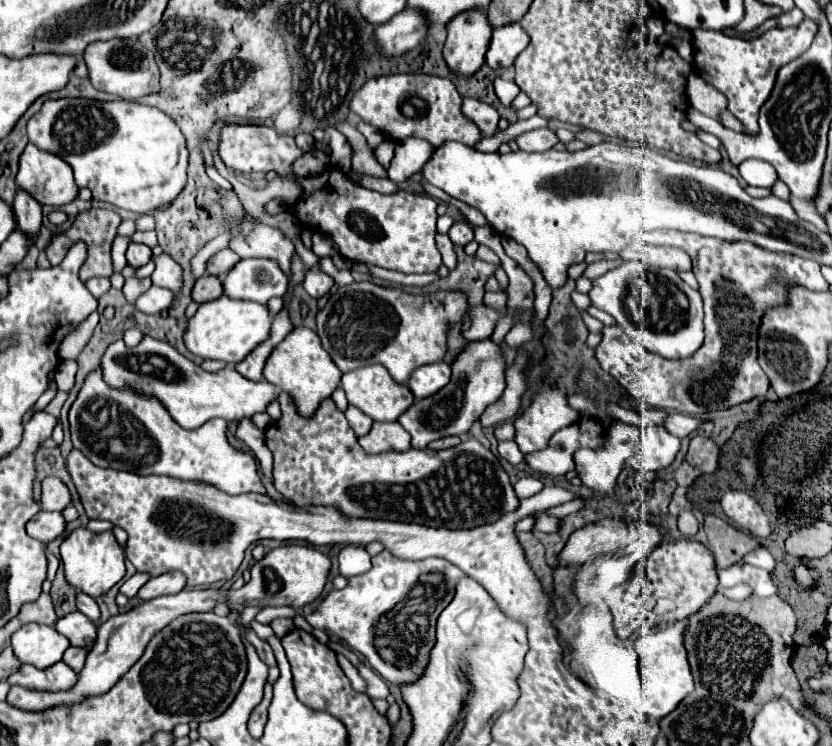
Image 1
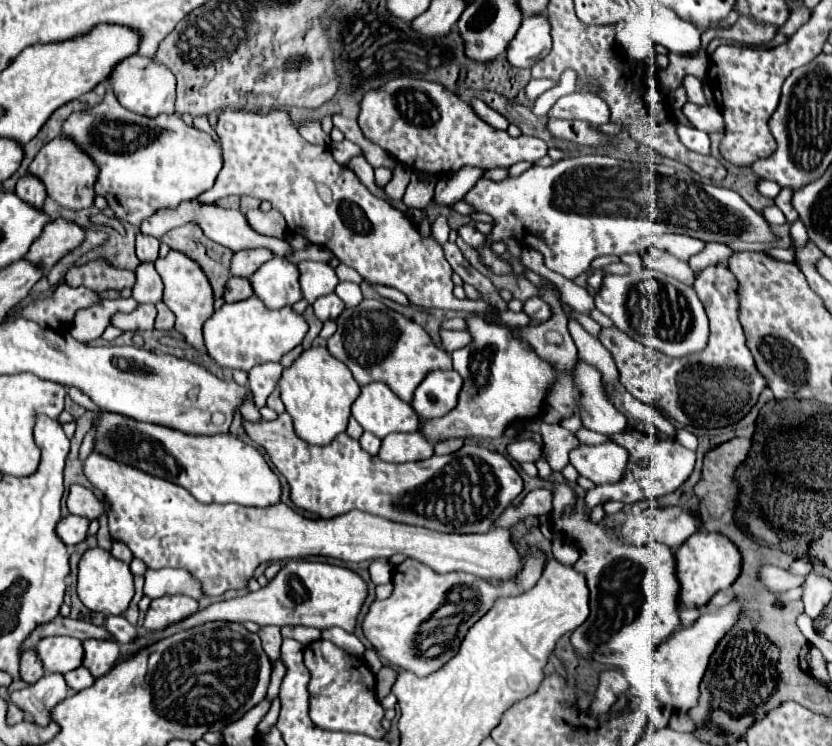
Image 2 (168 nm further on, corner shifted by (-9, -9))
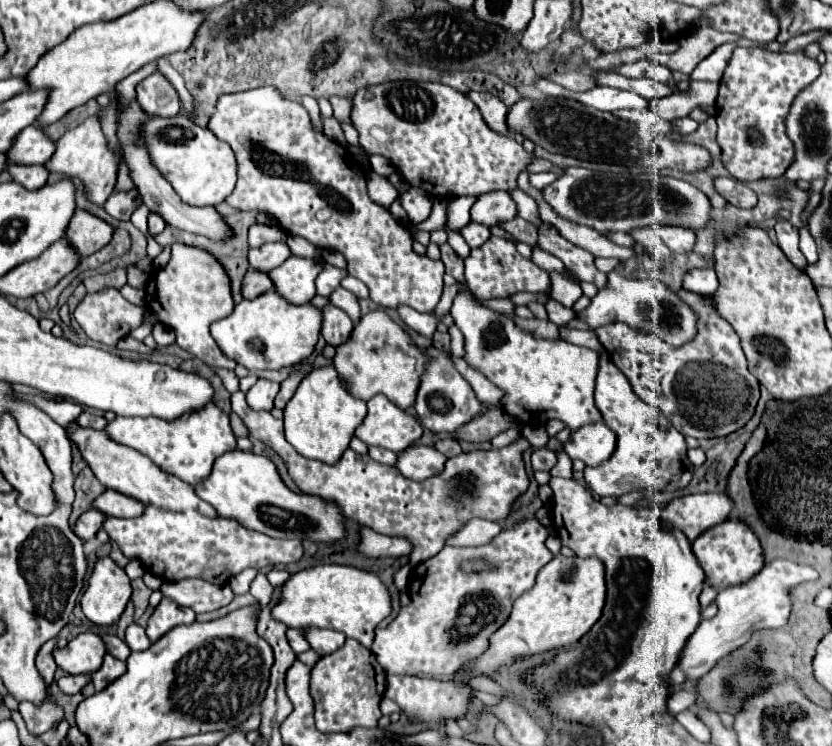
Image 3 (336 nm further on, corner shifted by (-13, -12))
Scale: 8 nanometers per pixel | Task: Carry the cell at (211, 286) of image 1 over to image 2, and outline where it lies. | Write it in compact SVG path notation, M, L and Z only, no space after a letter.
M230 278L224 286L224 302L238 302L252 296L248 278Z

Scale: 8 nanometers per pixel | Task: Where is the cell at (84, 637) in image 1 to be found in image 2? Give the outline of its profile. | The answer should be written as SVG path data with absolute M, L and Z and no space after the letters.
M88 638L88 640L82 642L82 646L84 646L84 660L82 660L82 664L92 672L94 678L100 678L108 670L112 670L114 662L120 656L120 646L112 638L106 638L106 640Z

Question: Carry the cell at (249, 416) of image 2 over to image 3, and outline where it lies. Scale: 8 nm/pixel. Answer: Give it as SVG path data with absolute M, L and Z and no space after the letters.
M212 367L212 371L222 379L224 387L226 387L230 393L236 393L236 391L238 391L238 377L236 377L234 371L228 371L228 369L216 369L216 367Z

